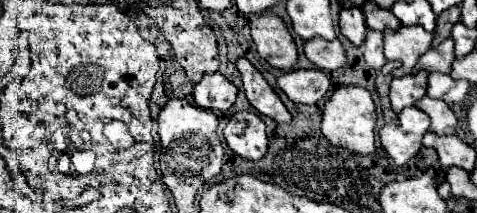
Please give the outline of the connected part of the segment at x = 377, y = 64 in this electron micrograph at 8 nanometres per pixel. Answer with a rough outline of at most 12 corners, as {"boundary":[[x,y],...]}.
{"boundary":[[368,31],[362,43],[366,63],[376,71],[386,63],[382,33]]}

